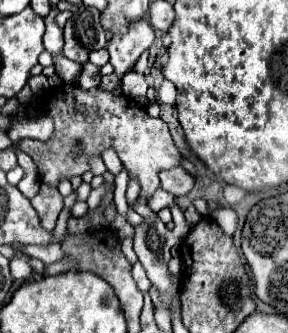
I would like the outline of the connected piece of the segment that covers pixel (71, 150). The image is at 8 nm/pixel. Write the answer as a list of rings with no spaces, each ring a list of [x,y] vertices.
[[[60,84],[38,96],[38,108],[52,116],[54,134],[48,142],[24,138],[18,142],[18,148],[36,162],[40,180],[52,188],[62,178],[70,180],[90,170],[90,156],[102,156],[106,148],[114,148],[128,170],[128,178],[140,182],[140,198],[146,200],[158,188],[158,172],[178,166],[182,160],[168,126],[160,118],[150,118],[134,98],[114,96],[102,86],[82,90],[76,84]]]

